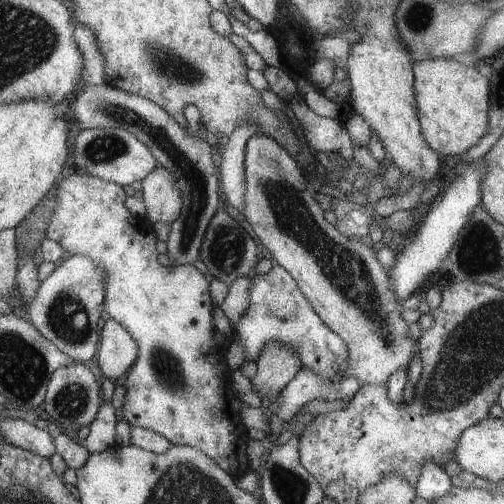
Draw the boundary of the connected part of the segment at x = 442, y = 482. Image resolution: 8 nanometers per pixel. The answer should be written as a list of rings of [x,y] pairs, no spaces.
[[[426,459],[414,486],[416,496],[433,502],[451,488],[449,478],[441,466],[431,459]]]

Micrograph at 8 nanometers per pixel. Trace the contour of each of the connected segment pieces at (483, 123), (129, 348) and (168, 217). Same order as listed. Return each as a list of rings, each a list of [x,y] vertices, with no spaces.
[[[446,58],[412,63],[412,87],[420,131],[432,151],[461,156],[483,136],[488,123],[489,81],[477,66],[466,67]]]
[[[111,317],[104,322],[99,336],[97,362],[102,372],[101,379],[109,391],[107,384],[116,380],[133,364],[138,348],[123,325]]]
[[[157,164],[141,180],[145,216],[155,222],[172,223],[181,210],[182,198],[174,174]]]

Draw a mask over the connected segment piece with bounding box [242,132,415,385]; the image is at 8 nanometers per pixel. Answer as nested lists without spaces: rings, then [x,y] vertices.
[[[255,132],[244,146],[245,194],[243,216],[251,224],[261,246],[269,251],[274,263],[282,266],[297,283],[323,324],[345,341],[348,358],[348,375],[362,384],[383,384],[395,370],[406,372],[414,352],[415,341],[407,336],[407,322],[401,319],[401,304],[394,300],[390,291],[386,270],[375,258],[375,253],[357,238],[342,236],[333,225],[325,221],[319,205],[315,204],[314,192],[304,179],[296,160],[276,140]]]

